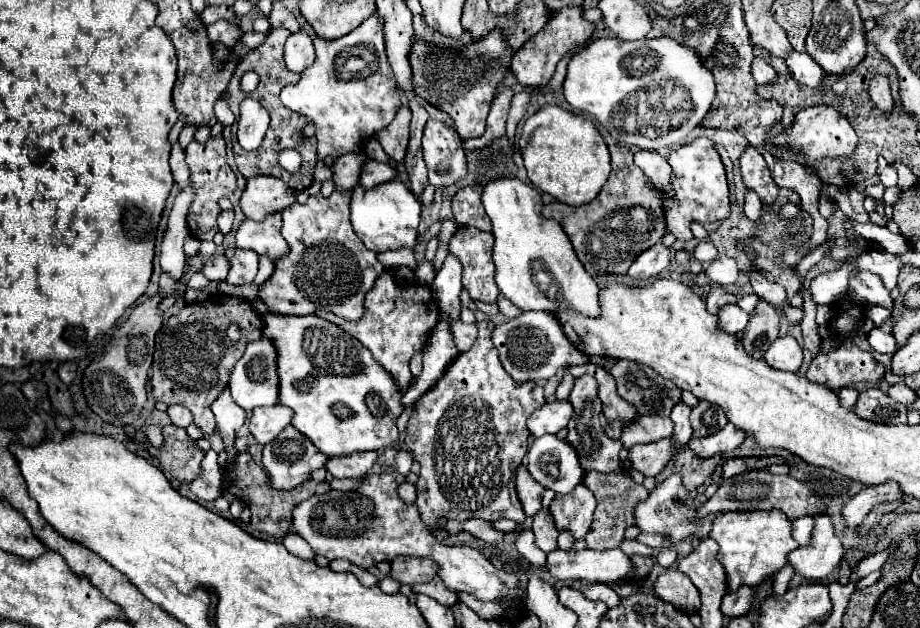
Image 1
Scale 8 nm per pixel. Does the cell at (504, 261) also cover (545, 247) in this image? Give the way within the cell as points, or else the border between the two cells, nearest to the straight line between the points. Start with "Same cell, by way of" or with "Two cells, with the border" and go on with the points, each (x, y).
Same cell, by way of (516, 259)

